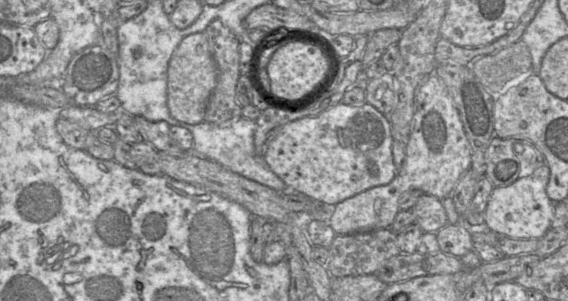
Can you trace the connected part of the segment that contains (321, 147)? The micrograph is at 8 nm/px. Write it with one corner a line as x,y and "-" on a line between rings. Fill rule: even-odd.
339,103
317,116
286,124
270,142
263,161
287,187
320,204
336,205
395,178
392,143
387,116
368,103

